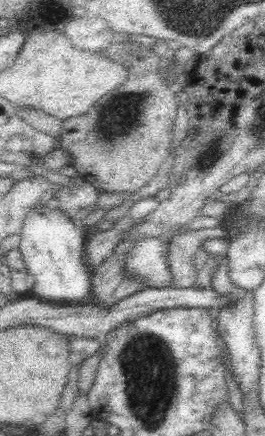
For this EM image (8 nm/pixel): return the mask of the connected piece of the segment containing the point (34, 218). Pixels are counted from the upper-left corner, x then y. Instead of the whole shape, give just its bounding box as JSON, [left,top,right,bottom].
[20,206,93,304]

